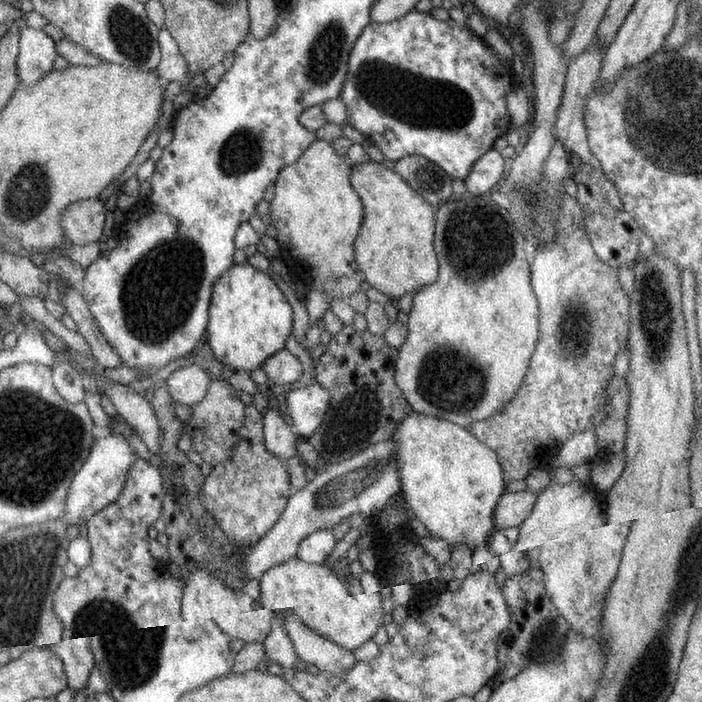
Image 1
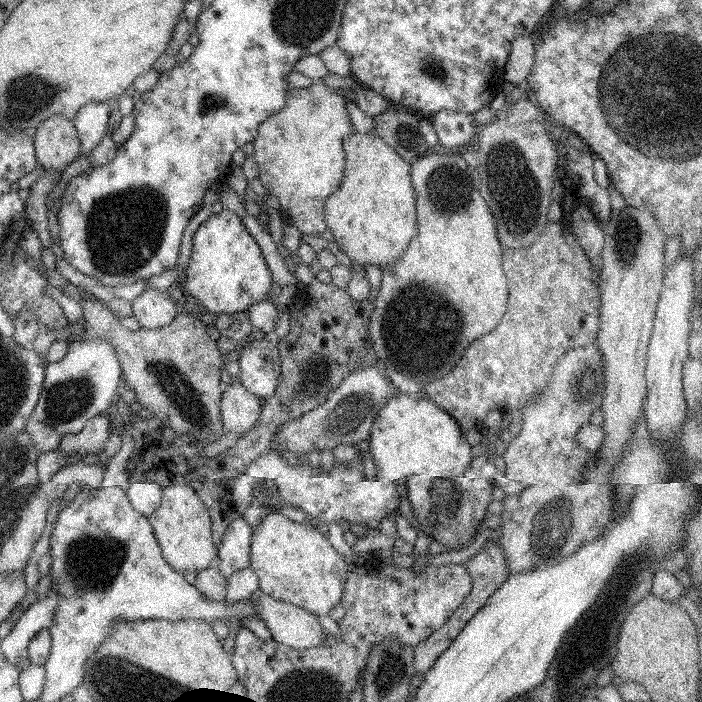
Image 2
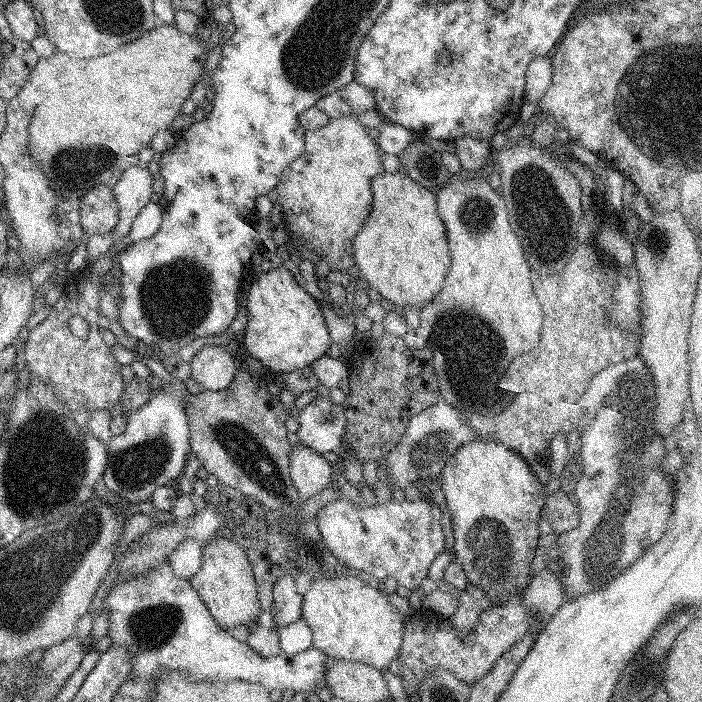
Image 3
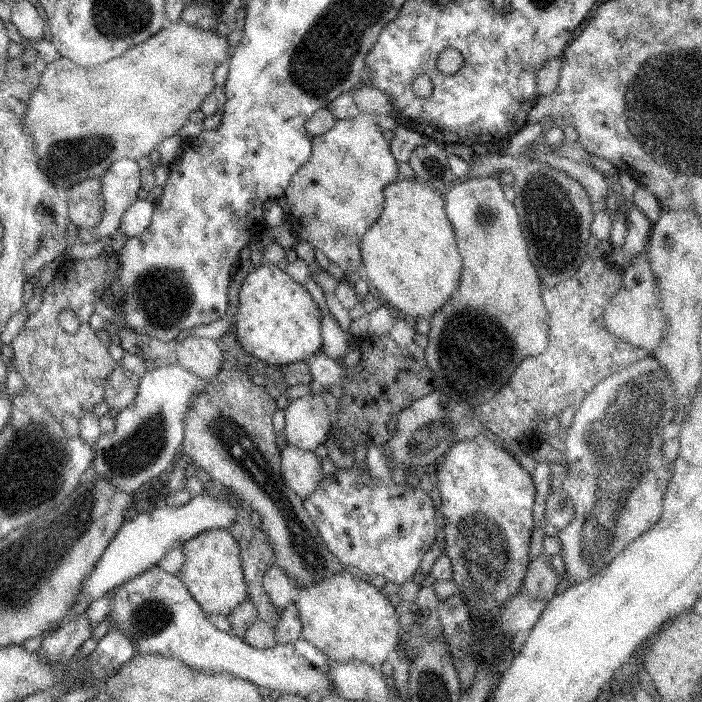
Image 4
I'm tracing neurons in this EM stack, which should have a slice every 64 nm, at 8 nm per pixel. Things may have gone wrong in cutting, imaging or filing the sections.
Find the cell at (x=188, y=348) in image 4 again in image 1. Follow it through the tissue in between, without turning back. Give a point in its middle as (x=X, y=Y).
(x=188, y=385)

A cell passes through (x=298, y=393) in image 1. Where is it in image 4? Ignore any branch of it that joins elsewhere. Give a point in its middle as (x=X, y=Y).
(x=308, y=420)

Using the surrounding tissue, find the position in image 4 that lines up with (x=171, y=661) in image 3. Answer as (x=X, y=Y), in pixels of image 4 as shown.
(x=161, y=656)

